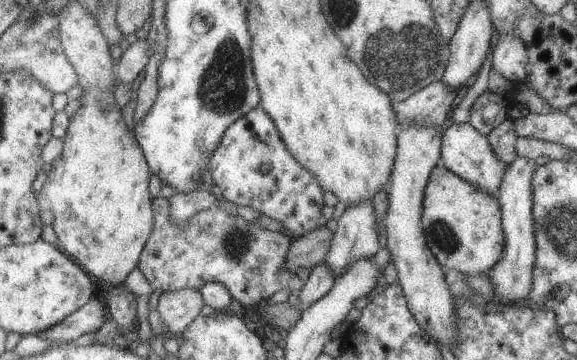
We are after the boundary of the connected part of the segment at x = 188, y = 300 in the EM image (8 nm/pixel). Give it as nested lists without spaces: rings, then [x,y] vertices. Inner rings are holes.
[[[183,288],[160,295],[157,311],[170,336],[180,336],[205,306],[200,289]]]

